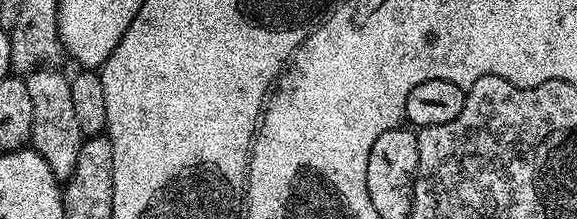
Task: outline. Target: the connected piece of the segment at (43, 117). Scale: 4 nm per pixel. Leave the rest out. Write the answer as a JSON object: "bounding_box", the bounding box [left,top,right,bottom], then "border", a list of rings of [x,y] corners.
{"bounding_box":[25,68,83,180],"border":[[[38,68],[25,78],[27,84],[27,96],[31,96],[31,112],[33,123],[31,124],[31,146],[43,160],[47,160],[47,168],[55,172],[59,180],[68,180],[75,172],[75,160],[79,160],[79,148],[83,141],[83,135],[79,128],[78,118],[75,117],[74,101],[71,100],[71,82],[68,77],[61,75],[57,68]]]}

